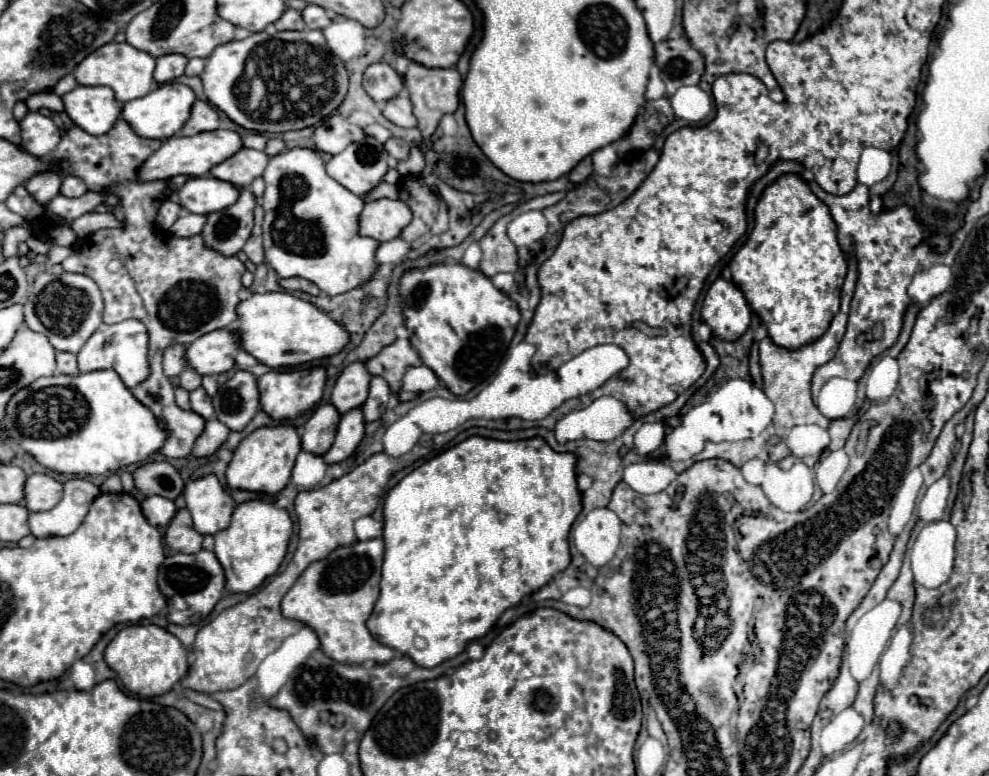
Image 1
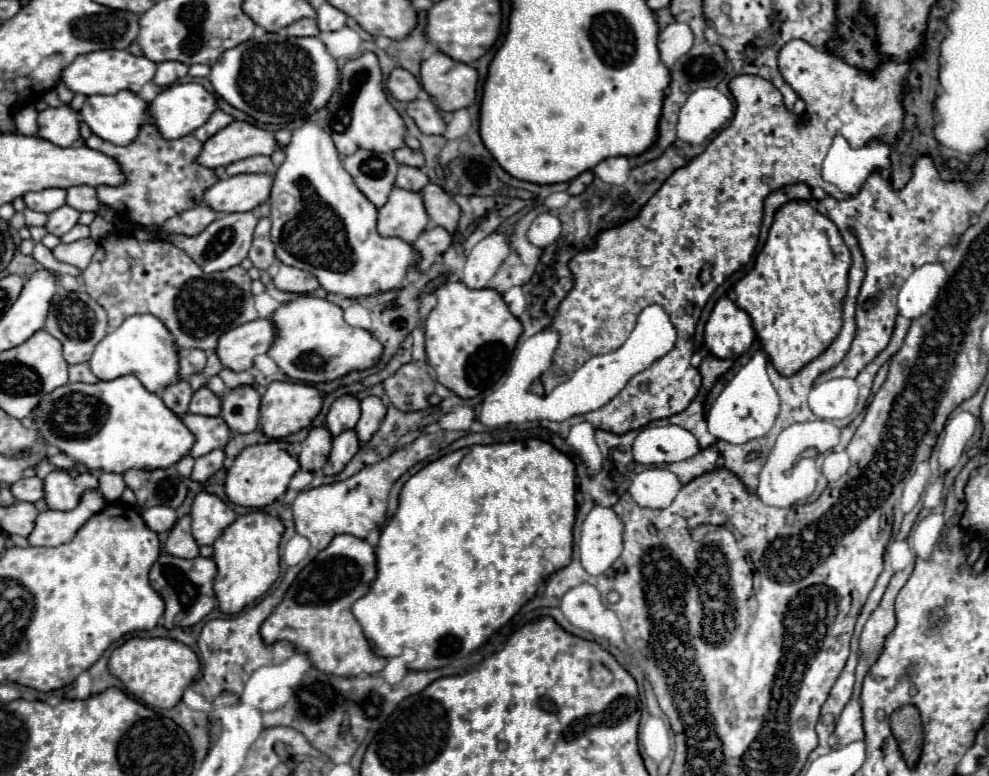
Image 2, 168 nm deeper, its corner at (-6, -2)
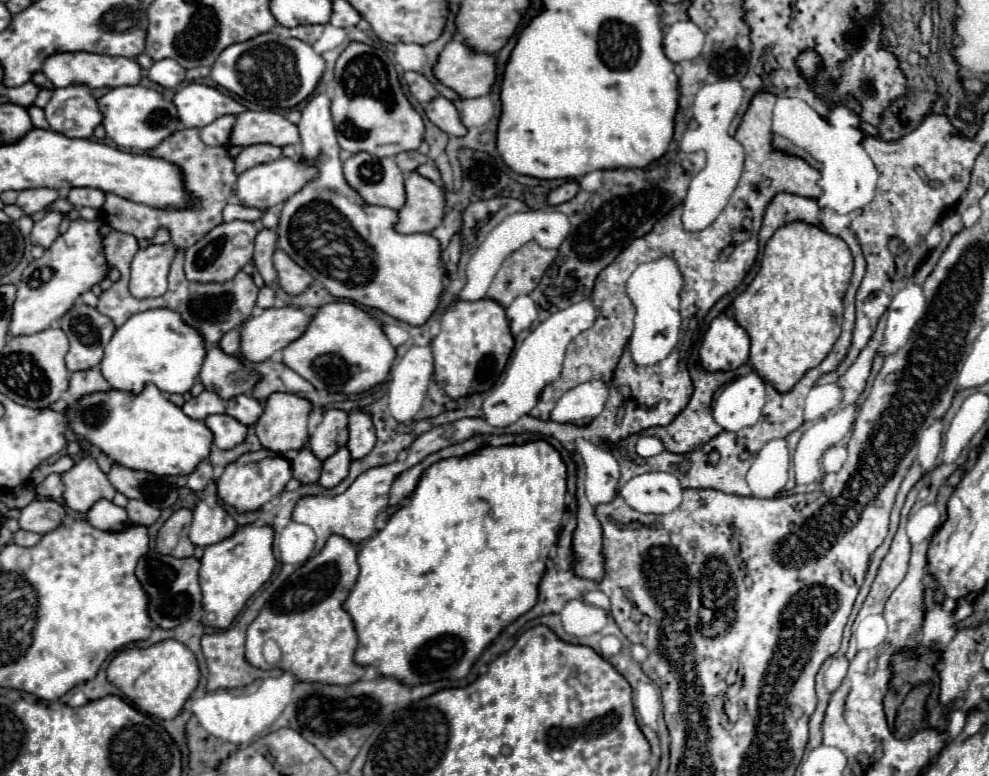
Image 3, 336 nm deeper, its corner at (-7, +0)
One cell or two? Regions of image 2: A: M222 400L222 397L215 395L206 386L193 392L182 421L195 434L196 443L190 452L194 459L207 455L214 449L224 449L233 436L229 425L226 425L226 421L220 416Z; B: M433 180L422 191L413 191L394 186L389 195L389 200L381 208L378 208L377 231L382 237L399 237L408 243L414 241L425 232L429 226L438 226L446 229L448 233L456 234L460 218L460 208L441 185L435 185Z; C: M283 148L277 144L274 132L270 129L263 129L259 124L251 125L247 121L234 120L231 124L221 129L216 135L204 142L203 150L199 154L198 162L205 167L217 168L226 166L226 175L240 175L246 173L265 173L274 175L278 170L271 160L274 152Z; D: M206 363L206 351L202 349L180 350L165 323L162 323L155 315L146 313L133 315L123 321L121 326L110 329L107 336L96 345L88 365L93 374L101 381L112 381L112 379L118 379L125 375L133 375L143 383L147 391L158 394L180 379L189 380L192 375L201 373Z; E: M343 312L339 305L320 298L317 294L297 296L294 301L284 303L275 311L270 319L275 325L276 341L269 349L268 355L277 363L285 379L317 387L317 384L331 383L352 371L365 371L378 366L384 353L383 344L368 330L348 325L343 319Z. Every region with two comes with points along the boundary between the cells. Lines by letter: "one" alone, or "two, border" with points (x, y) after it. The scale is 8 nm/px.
A: two, border (187, 412), (203, 414), (219, 416)
B: two, border (420, 192), (425, 209), (430, 225)
C: two, border (270, 156), (256, 154), (225, 165)
D: two, border (180, 350), (178, 362), (180, 378)
E: one

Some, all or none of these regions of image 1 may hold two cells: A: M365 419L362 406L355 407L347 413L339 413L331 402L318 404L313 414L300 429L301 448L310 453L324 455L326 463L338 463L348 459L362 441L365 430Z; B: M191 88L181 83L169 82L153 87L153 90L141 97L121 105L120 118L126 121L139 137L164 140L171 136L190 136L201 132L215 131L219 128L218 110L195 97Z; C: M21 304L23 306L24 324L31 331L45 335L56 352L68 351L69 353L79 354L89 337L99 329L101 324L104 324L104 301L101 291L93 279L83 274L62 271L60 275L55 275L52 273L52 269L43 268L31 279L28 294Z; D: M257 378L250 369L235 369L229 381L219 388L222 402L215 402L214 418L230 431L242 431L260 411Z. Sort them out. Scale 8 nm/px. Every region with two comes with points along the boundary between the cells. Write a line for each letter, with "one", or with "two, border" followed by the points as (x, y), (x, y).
A: two, border (342, 413), (334, 439), (324, 454)
B: two, border (196, 98), (191, 104), (186, 121), (177, 134)
C: one
D: one

